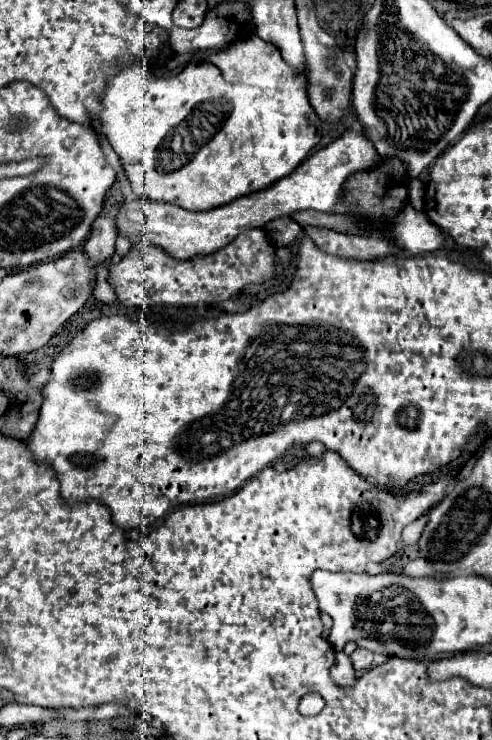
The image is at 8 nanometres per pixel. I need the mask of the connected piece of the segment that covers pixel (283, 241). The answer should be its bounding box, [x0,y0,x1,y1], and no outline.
[270,217,302,247]

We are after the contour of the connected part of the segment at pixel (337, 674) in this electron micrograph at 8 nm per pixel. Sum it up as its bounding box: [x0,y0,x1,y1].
[330,651,356,687]

